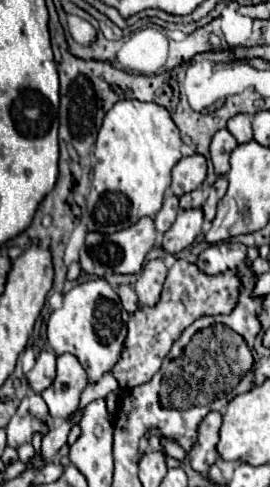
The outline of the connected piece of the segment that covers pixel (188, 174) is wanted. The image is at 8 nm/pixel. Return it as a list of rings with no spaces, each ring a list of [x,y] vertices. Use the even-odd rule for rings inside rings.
[[[200,154],[182,158],[172,168],[172,186],[170,190],[180,198],[182,194],[188,194],[196,190],[206,178],[206,158]]]

